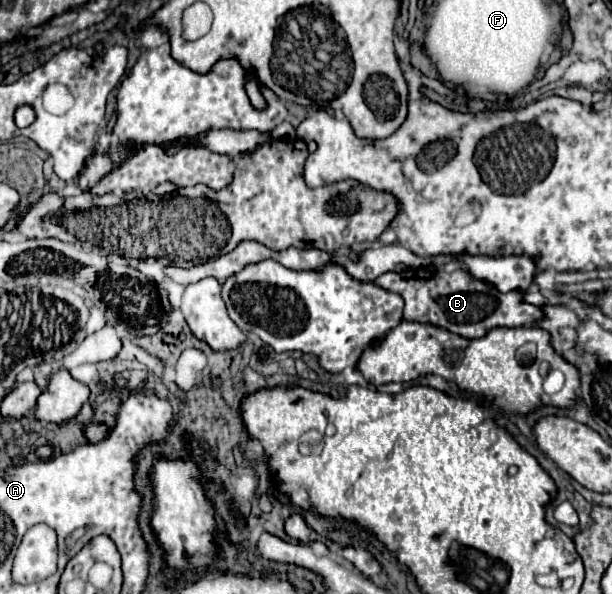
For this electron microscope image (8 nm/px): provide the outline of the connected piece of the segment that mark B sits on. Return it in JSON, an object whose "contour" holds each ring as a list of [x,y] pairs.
{"contour":[[[436,271],[428,279],[416,279],[416,277],[406,279],[402,273],[386,273],[378,277],[378,285],[402,295],[406,303],[404,319],[430,323],[468,339],[484,337],[494,327],[530,325],[532,321],[542,317],[538,307],[522,301],[520,291],[498,293],[496,289],[490,289],[490,285],[482,285],[482,281],[474,281],[472,277],[466,277],[466,273],[462,271],[454,271],[454,273]]]}

